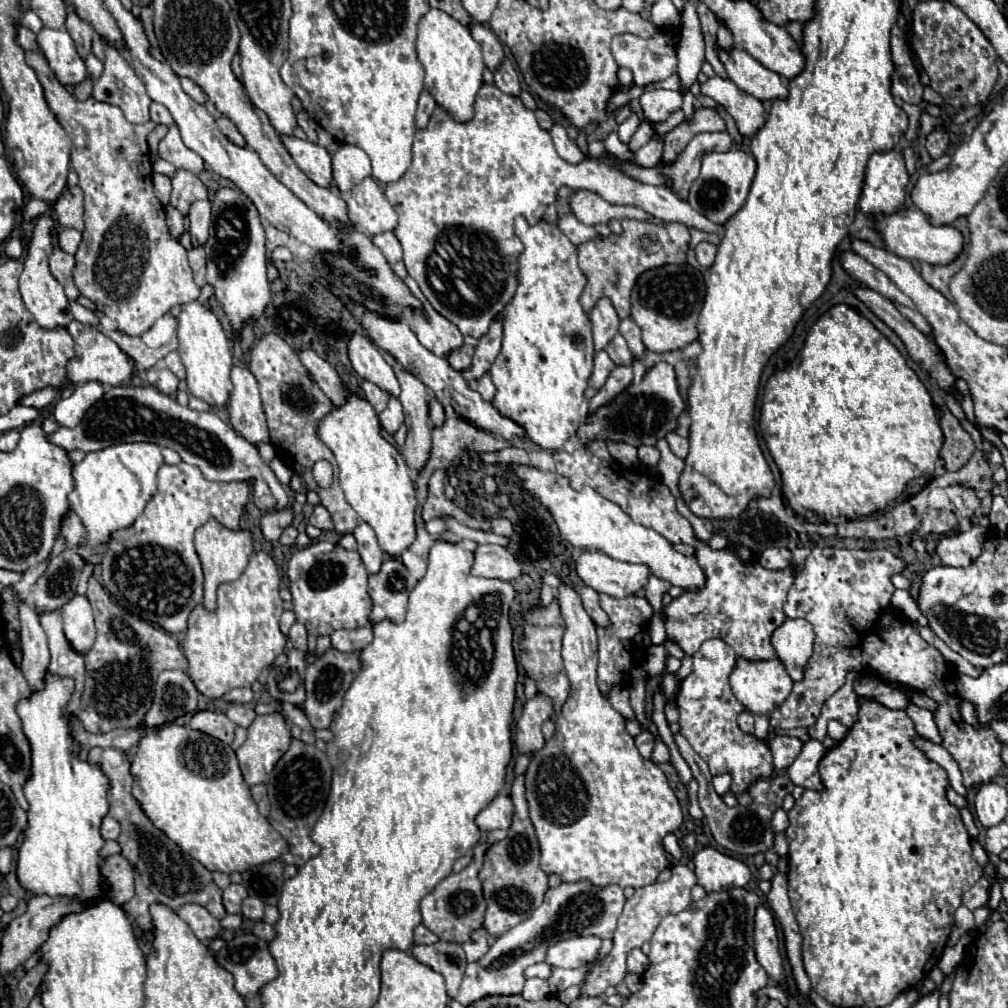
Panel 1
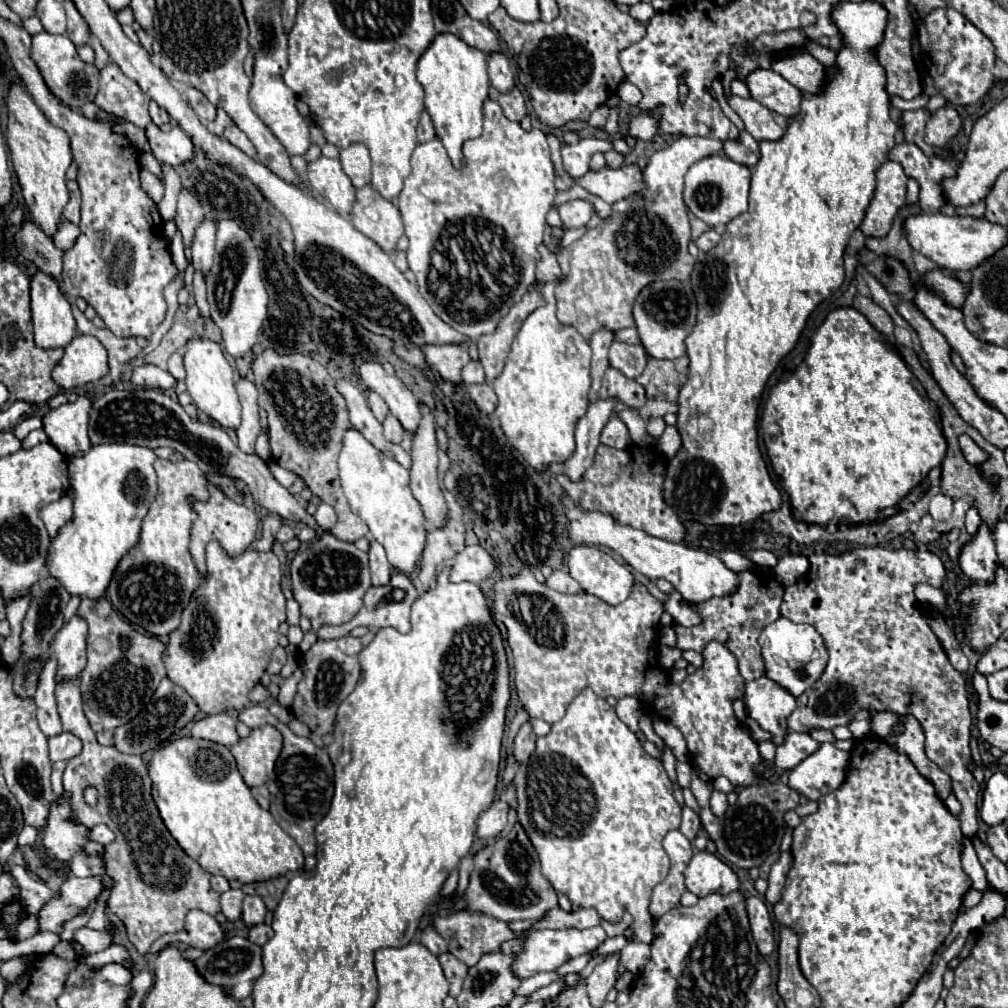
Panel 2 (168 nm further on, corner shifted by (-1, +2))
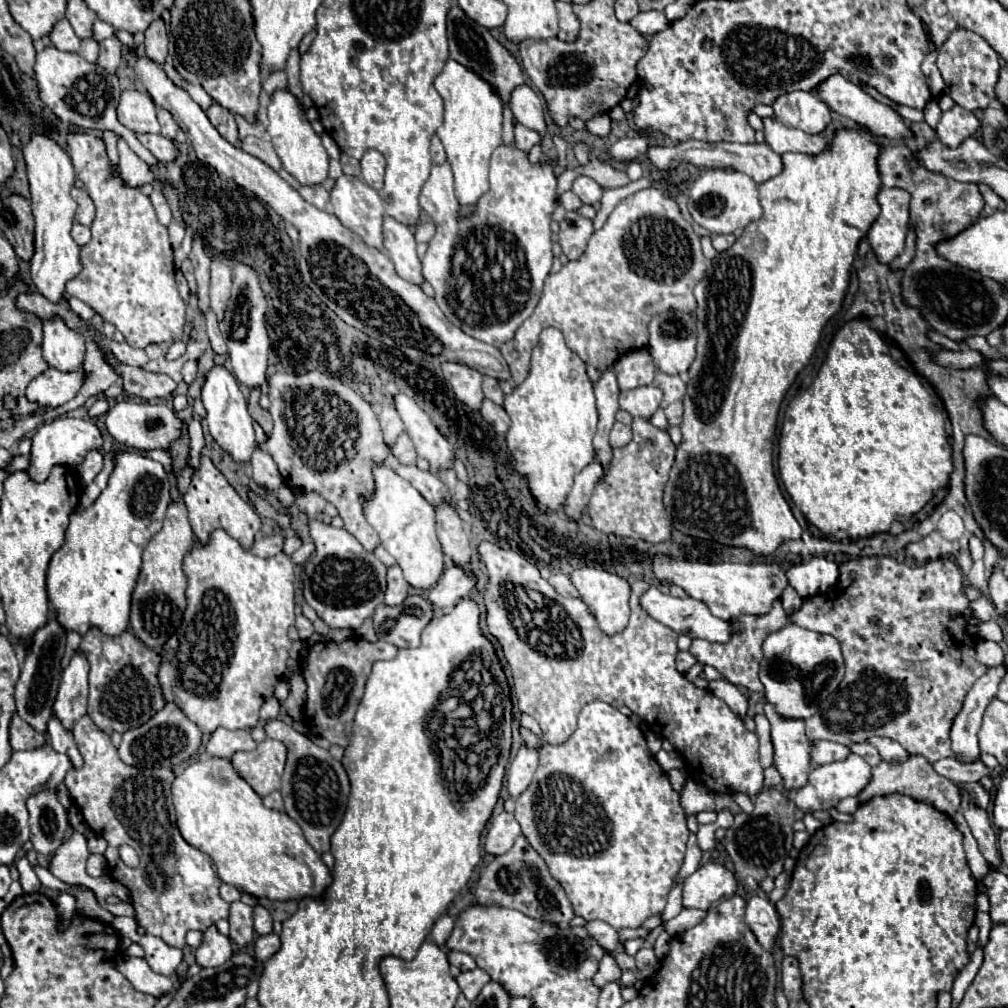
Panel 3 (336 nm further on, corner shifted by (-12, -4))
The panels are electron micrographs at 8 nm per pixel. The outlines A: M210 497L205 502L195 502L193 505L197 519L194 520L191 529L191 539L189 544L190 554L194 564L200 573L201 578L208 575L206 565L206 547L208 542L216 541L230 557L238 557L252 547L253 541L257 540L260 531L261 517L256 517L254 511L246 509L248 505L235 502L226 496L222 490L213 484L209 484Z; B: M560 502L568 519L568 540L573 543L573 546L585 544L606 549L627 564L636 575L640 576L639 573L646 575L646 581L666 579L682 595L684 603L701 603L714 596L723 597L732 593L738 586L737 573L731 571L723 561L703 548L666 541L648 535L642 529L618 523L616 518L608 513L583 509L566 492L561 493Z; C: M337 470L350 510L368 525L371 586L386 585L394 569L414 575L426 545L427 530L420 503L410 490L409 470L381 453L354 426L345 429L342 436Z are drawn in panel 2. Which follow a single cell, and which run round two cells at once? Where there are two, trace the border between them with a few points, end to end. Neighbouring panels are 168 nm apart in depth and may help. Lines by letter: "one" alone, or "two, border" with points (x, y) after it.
A: one
B: one
C: two, border (370, 539), (374, 539), (384, 549), (387, 560), (394, 568)

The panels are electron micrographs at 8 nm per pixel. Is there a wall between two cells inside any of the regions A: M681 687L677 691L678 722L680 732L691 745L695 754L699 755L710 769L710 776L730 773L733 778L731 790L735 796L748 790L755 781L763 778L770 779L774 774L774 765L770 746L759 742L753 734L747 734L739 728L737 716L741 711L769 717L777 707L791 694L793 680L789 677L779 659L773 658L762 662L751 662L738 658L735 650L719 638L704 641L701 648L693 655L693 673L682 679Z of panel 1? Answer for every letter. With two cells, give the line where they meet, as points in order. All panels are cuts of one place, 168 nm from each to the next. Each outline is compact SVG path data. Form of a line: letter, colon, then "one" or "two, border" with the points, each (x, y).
A: two, border (738, 658), (737, 664), (729, 675), (729, 683), (734, 696), (745, 709)

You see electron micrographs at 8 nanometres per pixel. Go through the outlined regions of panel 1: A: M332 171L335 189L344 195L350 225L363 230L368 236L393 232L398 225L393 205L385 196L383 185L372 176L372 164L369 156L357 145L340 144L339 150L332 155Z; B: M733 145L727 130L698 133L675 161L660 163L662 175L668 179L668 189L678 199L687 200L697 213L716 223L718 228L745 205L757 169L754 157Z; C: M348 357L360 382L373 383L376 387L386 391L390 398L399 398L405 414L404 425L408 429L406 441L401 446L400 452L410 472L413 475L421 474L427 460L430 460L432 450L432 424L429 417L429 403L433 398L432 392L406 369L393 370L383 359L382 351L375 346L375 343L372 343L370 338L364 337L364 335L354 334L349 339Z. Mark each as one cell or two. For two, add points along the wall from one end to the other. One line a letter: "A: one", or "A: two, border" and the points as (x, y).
A: two, border (372, 176), (363, 178), (344, 195)
B: two, border (733, 148), (722, 152), (708, 152), (701, 159), (698, 174), (689, 187), (687, 199)
C: two, border (394, 370), (393, 372), (400, 387), (398, 397)

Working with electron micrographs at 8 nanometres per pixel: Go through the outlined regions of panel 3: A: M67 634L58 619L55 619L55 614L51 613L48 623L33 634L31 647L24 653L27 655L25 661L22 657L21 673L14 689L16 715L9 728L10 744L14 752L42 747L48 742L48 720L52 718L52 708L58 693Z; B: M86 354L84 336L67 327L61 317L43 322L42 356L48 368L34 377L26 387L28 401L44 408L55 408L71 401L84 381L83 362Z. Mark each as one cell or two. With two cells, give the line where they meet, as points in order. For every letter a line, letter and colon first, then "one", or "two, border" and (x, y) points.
A: two, border (16, 714), (36, 730), (45, 734)
B: two, border (48, 367), (50, 366), (63, 372), (81, 370)

